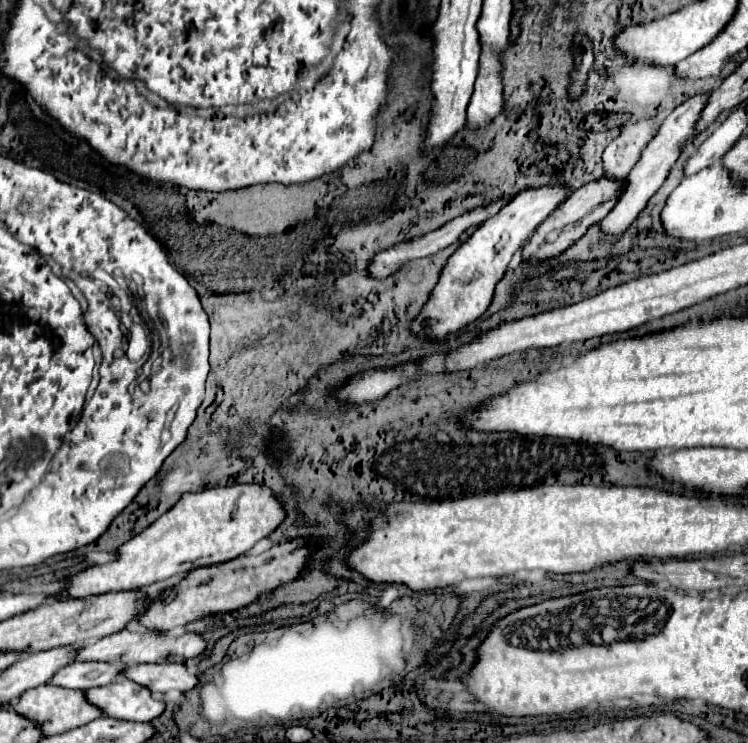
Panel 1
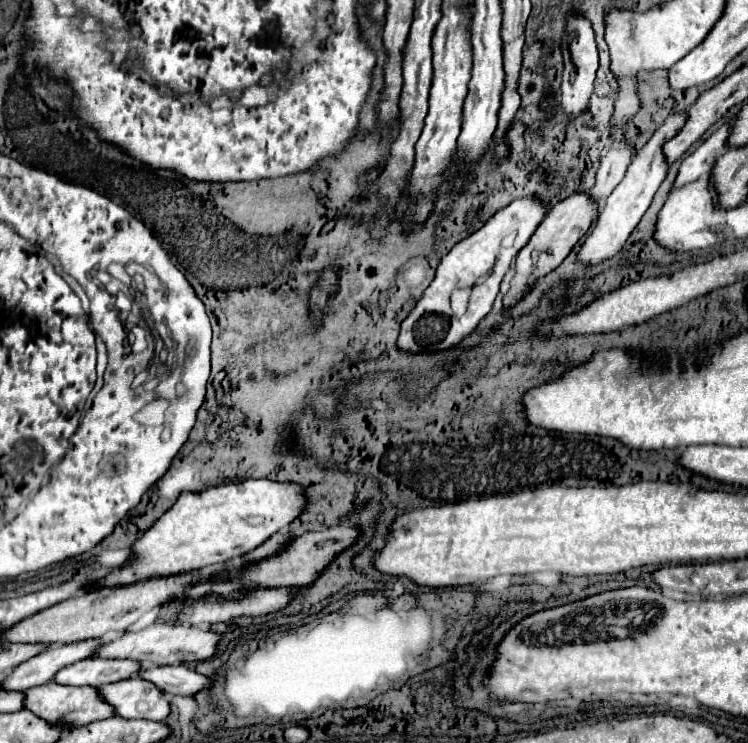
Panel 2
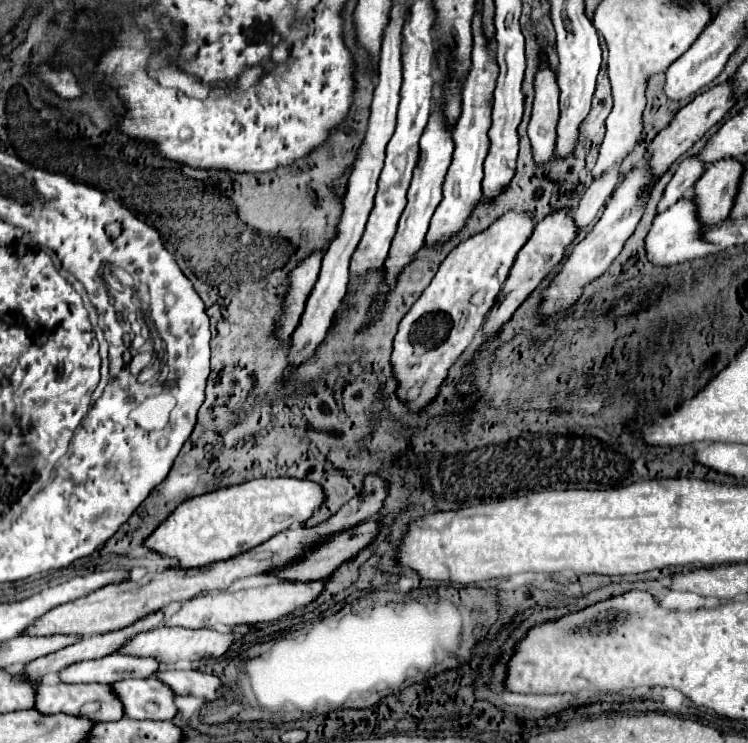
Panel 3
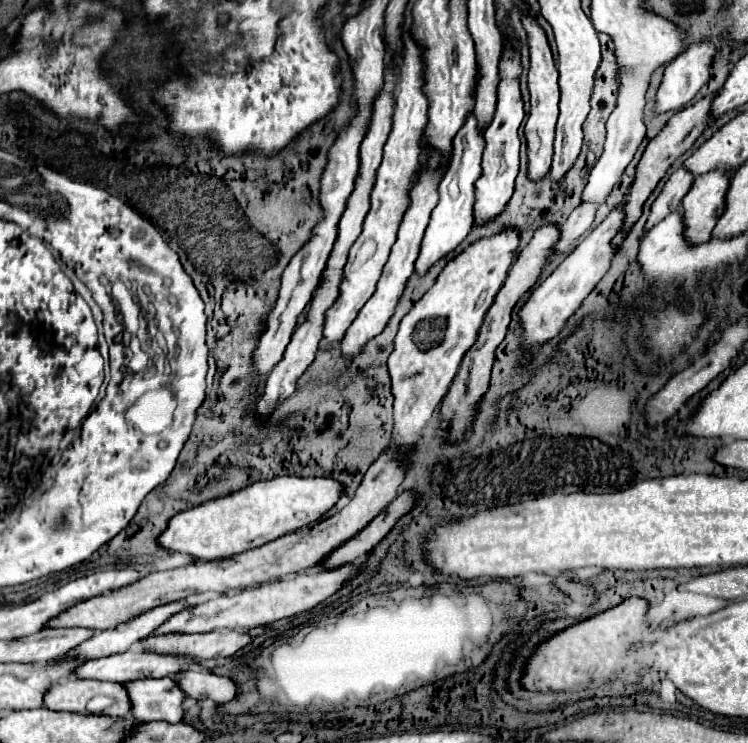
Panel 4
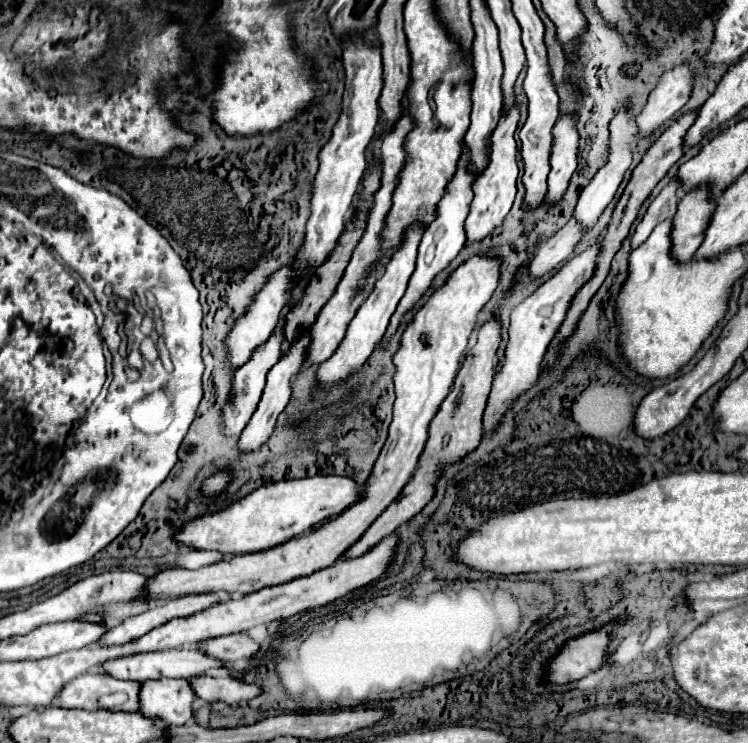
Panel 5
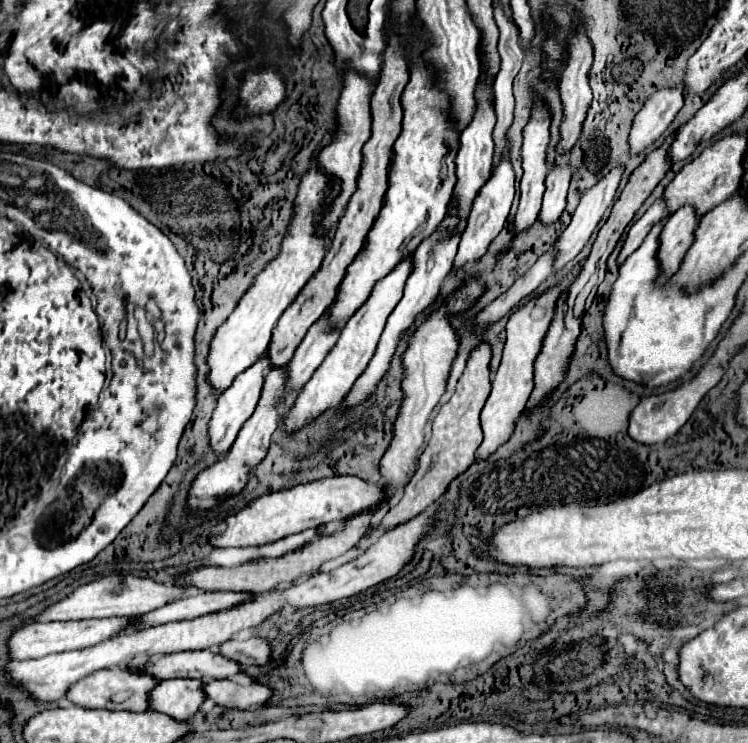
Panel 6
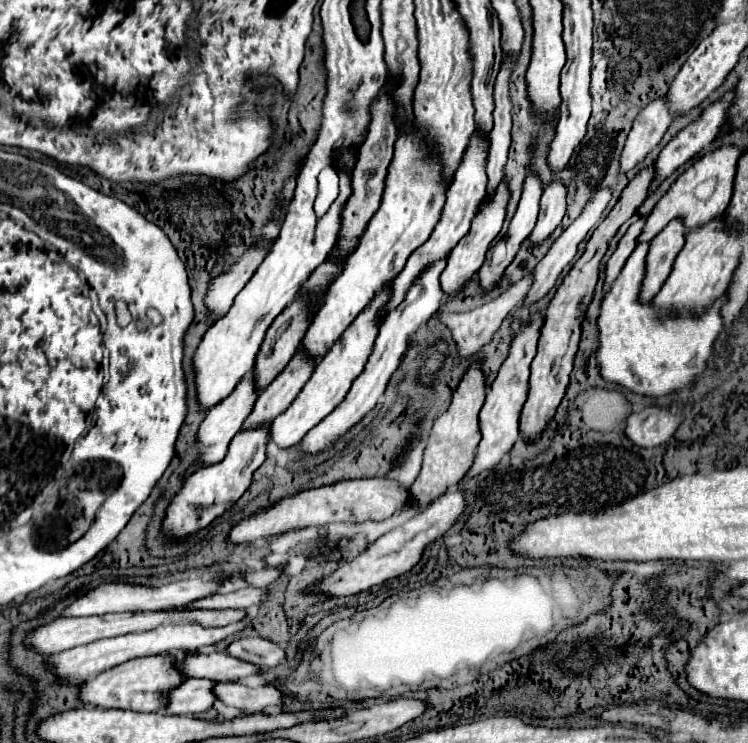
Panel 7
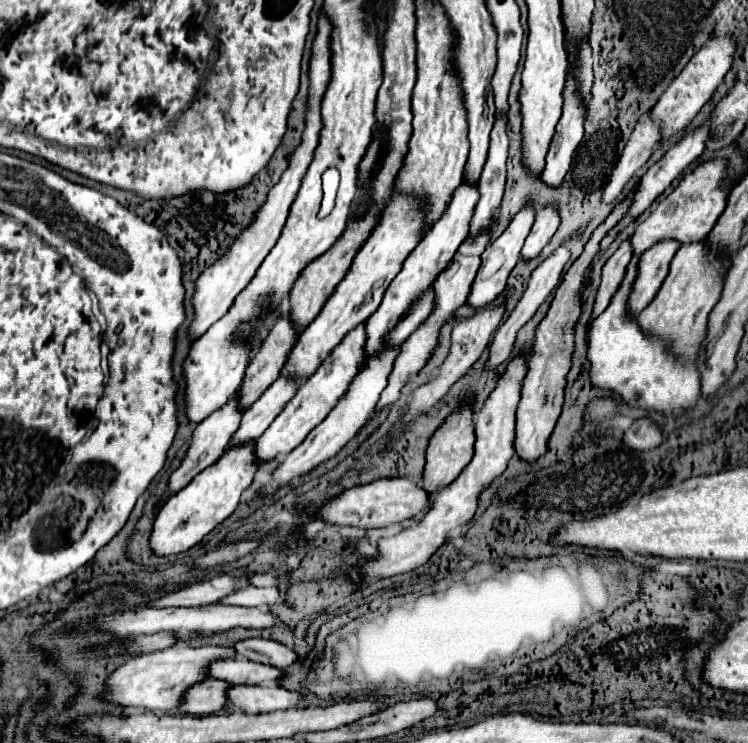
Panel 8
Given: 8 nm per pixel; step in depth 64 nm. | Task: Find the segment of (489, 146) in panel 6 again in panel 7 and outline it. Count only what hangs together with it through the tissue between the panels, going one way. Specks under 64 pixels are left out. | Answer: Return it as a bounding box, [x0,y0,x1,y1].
[380,132,488,320]

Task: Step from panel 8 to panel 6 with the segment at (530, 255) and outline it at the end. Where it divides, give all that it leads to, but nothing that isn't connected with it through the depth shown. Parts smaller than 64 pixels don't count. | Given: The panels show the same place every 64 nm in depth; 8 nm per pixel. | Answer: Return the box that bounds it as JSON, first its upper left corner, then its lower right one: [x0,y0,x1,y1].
[538,158,570,224]

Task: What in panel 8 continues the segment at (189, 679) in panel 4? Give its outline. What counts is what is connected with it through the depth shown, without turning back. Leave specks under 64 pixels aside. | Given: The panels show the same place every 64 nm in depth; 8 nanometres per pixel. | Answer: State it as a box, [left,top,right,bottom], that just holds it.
[228,686,304,714]

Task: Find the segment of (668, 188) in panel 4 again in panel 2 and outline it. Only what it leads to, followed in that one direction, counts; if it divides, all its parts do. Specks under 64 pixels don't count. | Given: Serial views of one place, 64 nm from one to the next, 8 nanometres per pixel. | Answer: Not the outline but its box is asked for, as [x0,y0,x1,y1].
[674,124,730,188]

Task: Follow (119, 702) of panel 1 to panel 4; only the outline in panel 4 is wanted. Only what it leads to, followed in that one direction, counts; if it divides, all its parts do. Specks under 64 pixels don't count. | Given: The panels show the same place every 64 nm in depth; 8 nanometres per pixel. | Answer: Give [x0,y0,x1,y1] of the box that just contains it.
[126,678,184,724]

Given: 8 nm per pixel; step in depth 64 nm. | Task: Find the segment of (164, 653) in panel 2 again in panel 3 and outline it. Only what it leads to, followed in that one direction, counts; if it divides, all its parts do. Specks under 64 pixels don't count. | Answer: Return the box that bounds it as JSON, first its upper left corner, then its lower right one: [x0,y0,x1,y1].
[120,624,234,666]

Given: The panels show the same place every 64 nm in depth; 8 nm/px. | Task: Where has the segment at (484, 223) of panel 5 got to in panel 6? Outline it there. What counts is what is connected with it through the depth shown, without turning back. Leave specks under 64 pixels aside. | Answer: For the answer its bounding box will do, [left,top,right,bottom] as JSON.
[454,154,514,272]

